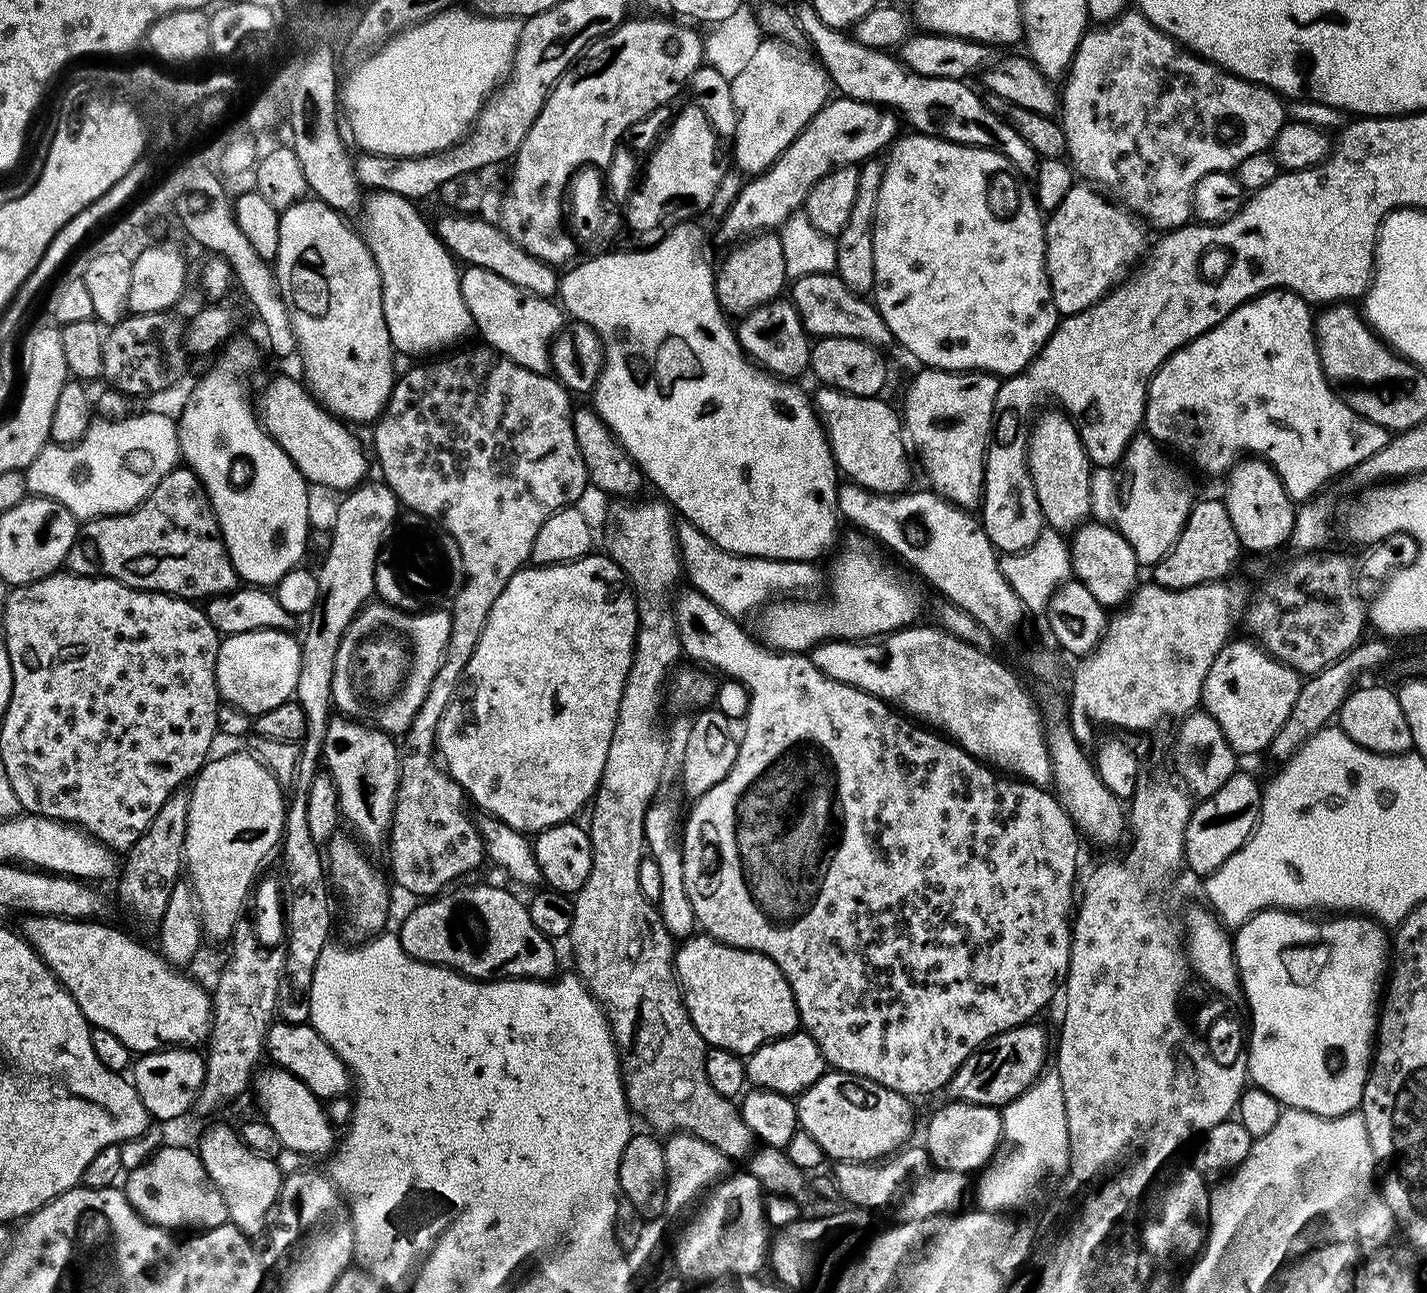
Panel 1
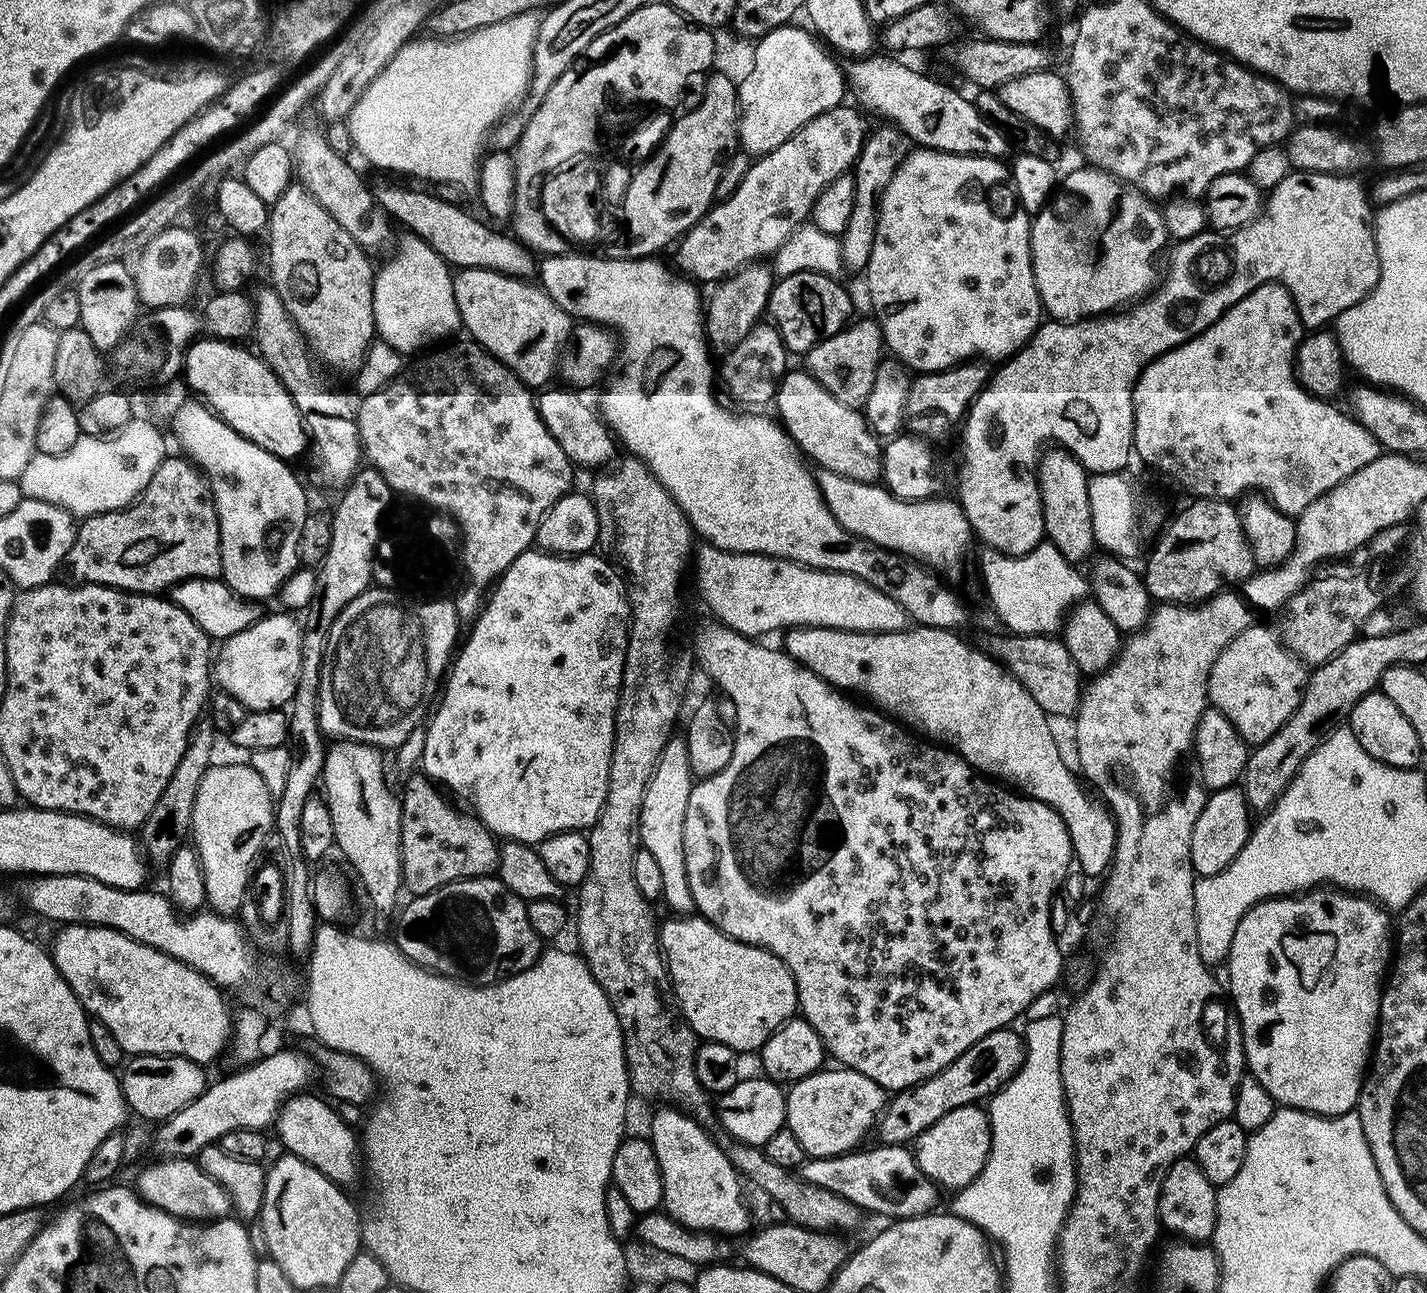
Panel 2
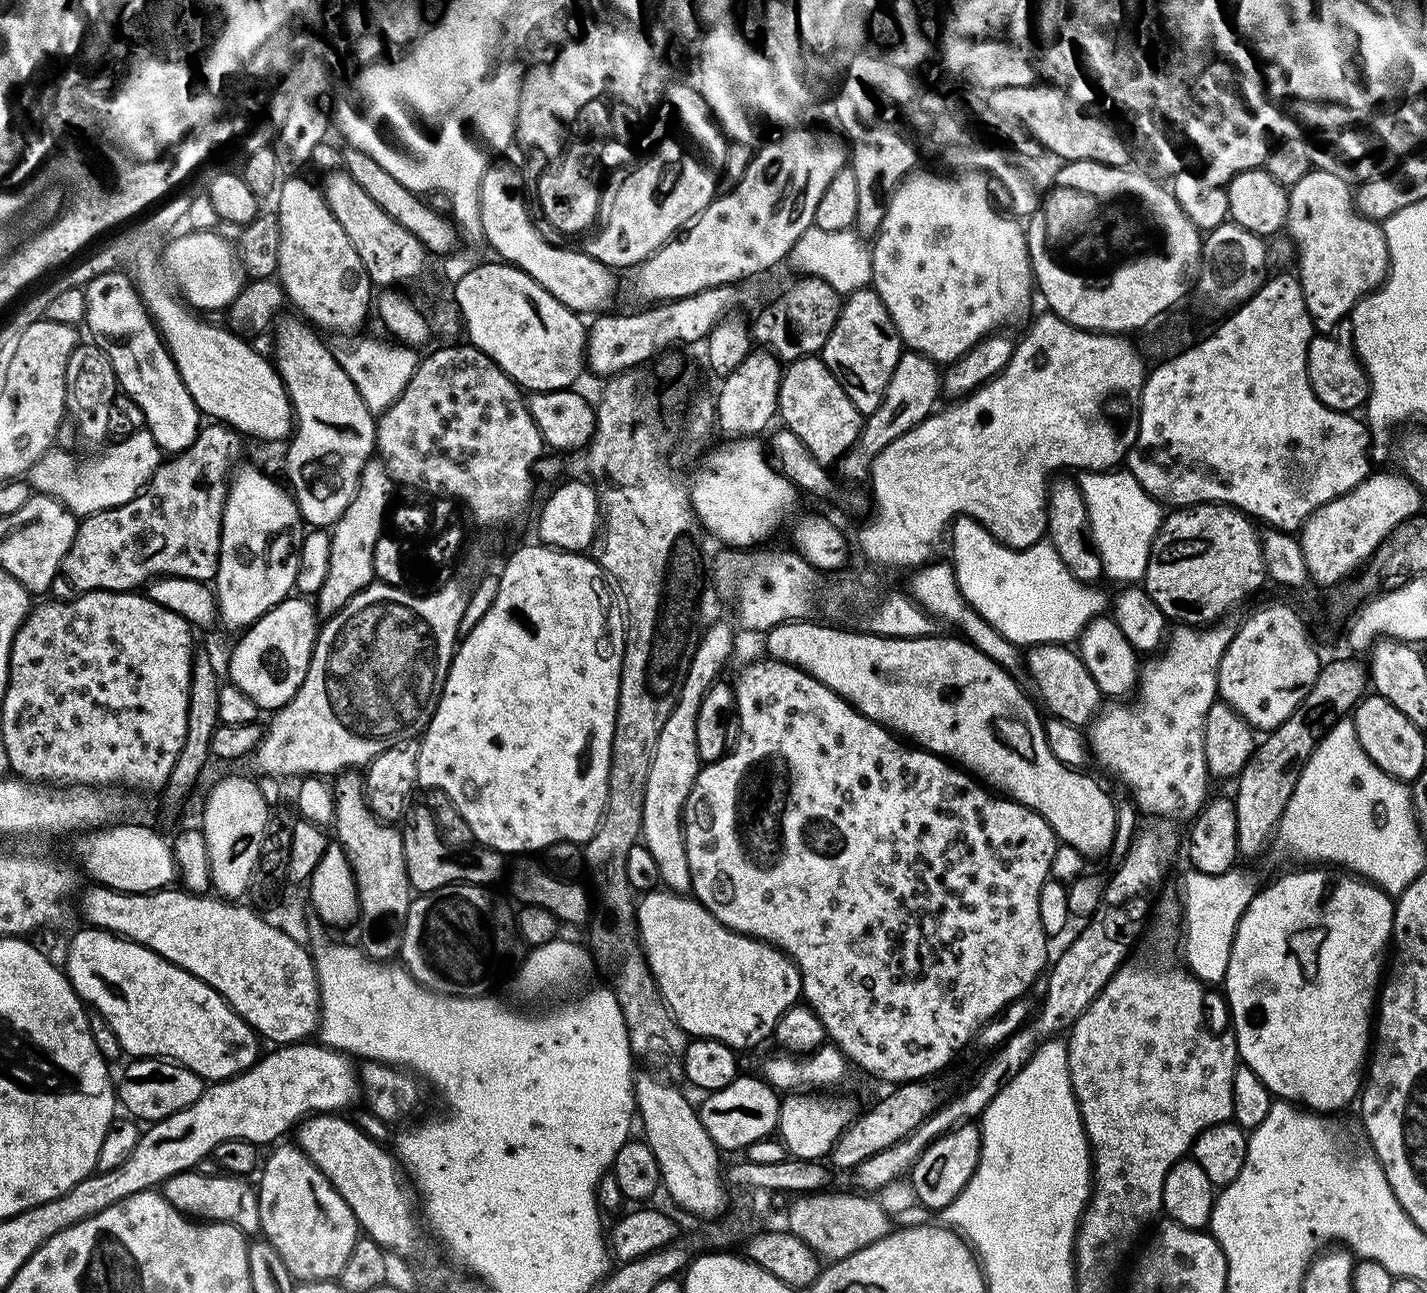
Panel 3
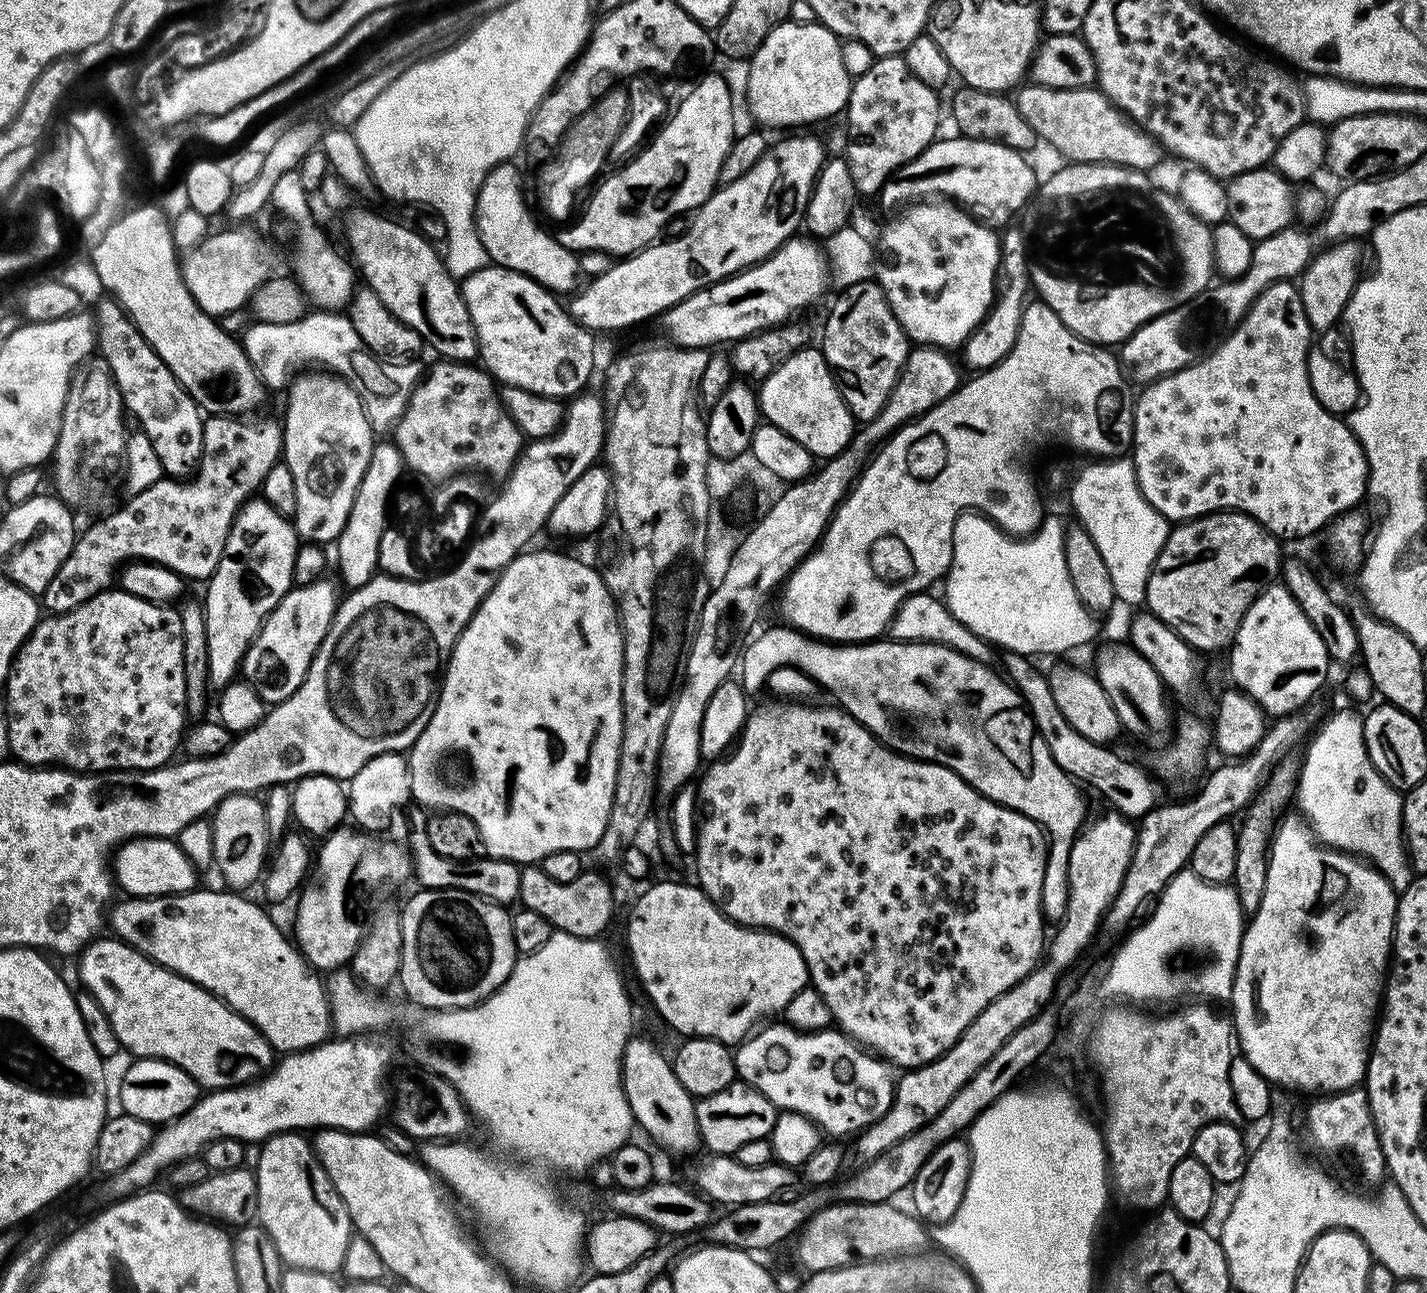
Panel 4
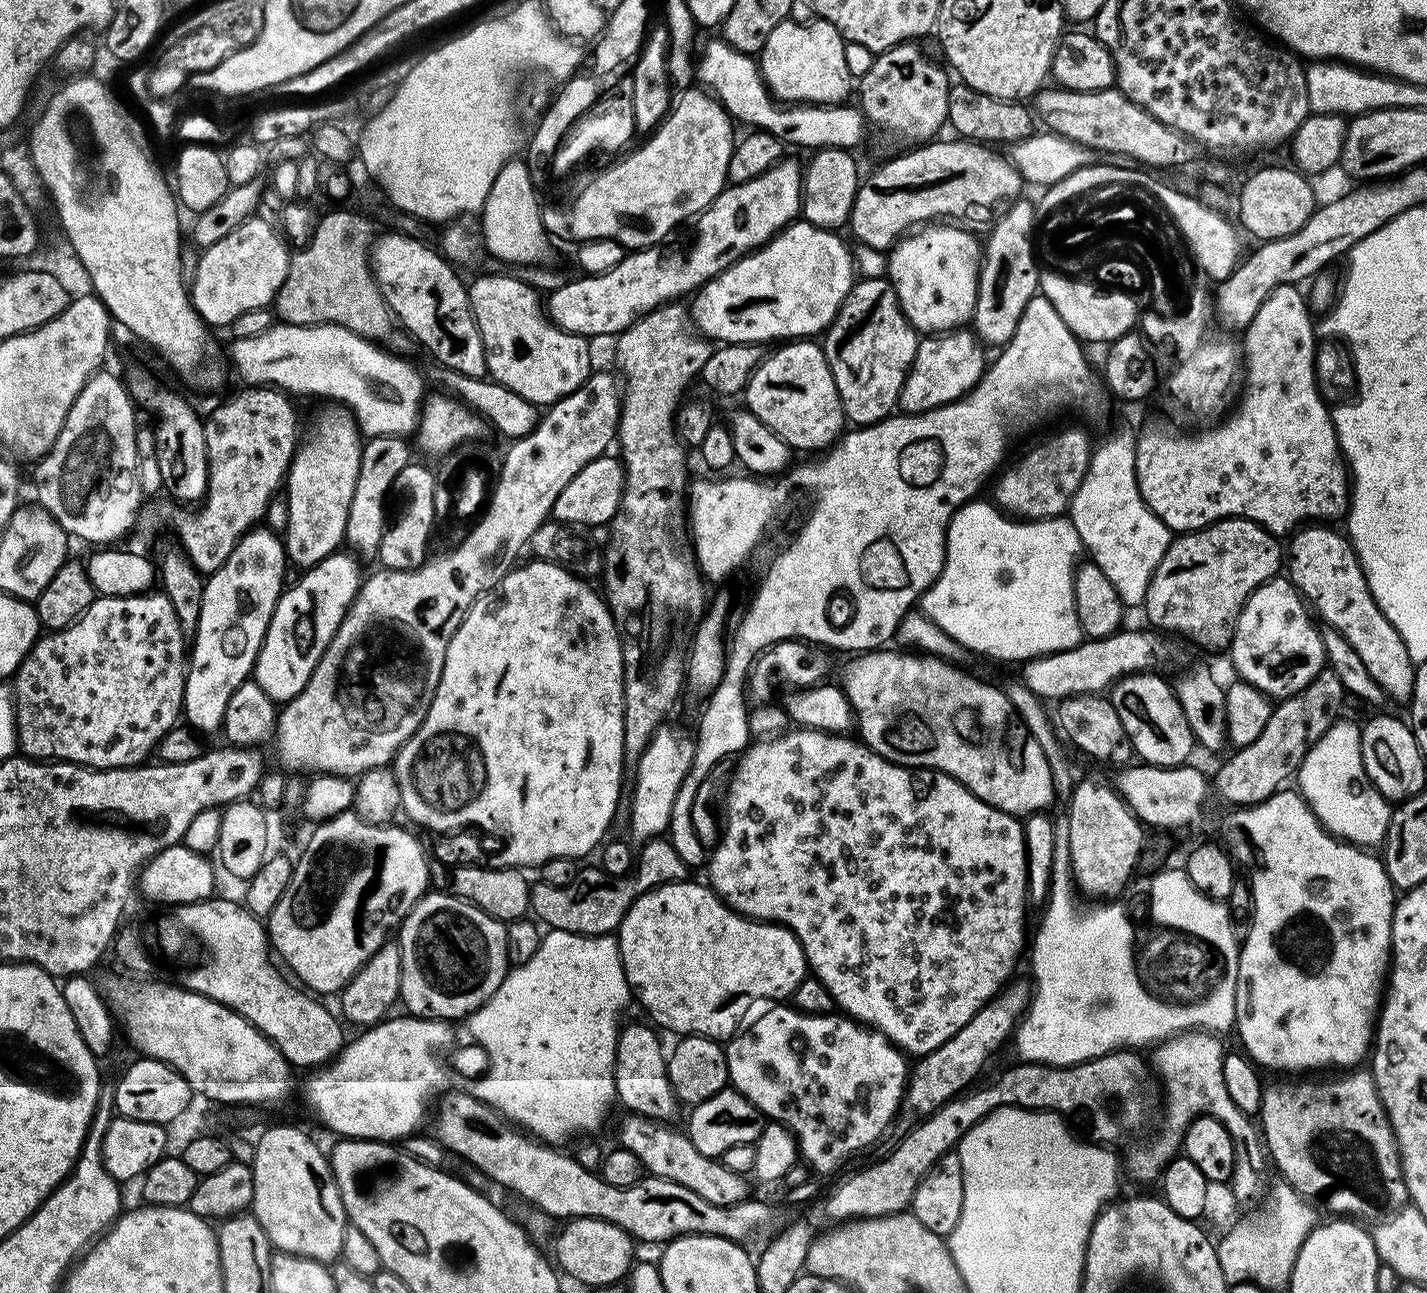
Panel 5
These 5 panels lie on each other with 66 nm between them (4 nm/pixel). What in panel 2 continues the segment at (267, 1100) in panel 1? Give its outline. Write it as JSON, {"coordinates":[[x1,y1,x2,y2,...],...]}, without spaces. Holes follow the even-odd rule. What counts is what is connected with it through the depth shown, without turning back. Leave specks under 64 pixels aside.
{"coordinates":[[297,1094,280,1107,274,1132,280,1135,284,1143,283,1151,296,1156,302,1162,314,1166,326,1178,335,1184,349,1186,356,1180,360,1168,362,1172,362,1148,357,1133,339,1116,337,1109,327,1099,319,1100,309,1094]]}

